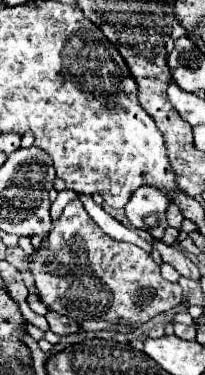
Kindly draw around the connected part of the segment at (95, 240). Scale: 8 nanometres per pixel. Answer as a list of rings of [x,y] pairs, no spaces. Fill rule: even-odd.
[[[71,200],[65,206],[61,218],[53,222],[47,248],[39,250],[37,258],[31,258],[31,272],[35,278],[35,286],[39,290],[41,302],[45,302],[51,310],[73,320],[105,320],[111,324],[143,326],[151,318],[173,310],[183,300],[181,286],[163,280],[159,276],[159,266],[145,250],[141,250],[135,244],[117,242],[107,234],[103,234],[101,228],[85,212],[79,200]]]

